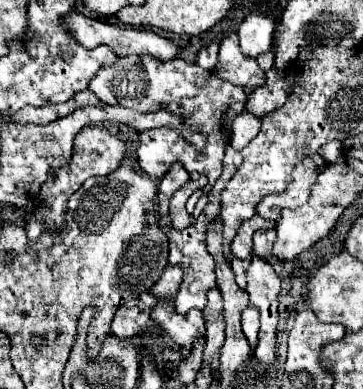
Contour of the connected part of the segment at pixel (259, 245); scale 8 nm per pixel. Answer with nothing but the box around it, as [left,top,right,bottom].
[253,231,275,261]

